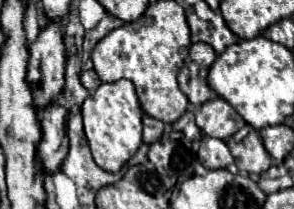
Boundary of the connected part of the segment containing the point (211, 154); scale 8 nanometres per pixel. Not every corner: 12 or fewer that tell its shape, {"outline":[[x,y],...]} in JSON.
{"outline":[[202,137],[198,159],[206,169],[234,163],[222,139]]}

